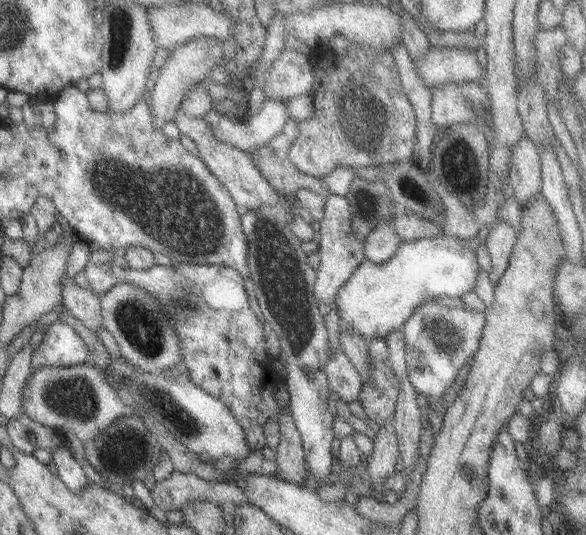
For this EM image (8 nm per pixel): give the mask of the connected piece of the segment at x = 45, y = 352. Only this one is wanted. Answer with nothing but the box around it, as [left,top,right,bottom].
[31,320,91,373]

